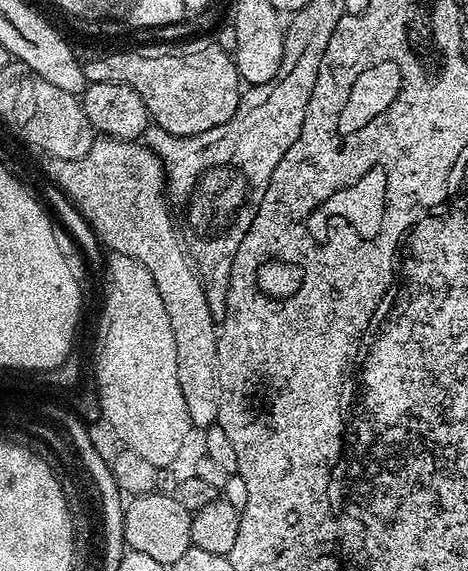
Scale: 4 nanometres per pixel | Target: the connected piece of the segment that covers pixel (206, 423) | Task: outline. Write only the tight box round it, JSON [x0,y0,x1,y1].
[66,137,220,429]

